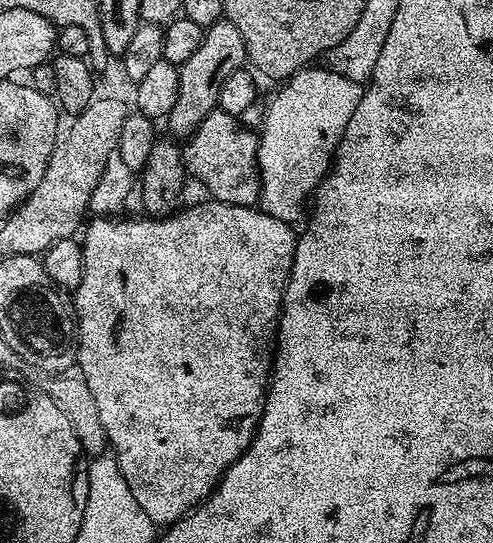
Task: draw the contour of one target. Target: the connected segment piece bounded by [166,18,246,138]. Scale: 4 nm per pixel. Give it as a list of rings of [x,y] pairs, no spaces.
[[[221,18],[204,29],[202,46],[198,46],[194,55],[179,65],[178,98],[174,101],[174,110],[170,110],[166,118],[166,125],[173,132],[169,133],[176,138],[192,136],[194,130],[198,130],[202,118],[217,111],[218,90],[222,90],[222,82],[226,82],[226,78],[234,74],[234,70],[245,67],[245,64],[244,43],[242,34],[238,34],[238,26],[234,26],[226,18]]]

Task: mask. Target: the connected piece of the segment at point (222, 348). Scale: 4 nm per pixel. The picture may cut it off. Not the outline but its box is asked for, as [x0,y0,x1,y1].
[74,198,298,526]

